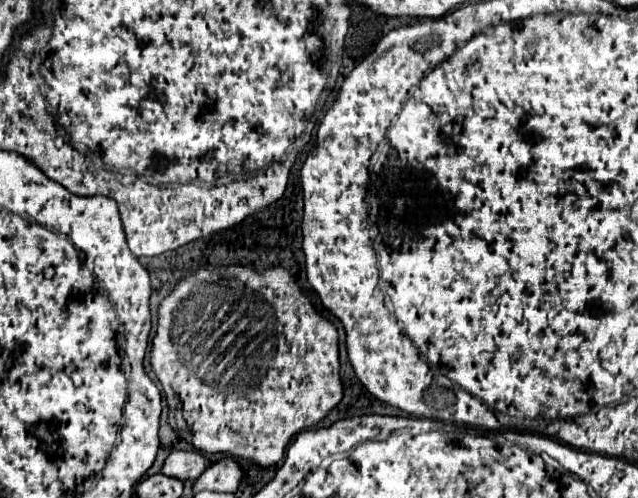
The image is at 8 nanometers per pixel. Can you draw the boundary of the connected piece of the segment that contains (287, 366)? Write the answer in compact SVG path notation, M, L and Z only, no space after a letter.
M201 265L201 267L197 267L197 271L183 277L173 287L173 291L159 303L157 331L153 337L149 363L151 363L155 377L161 381L163 393L167 397L169 425L177 433L181 433L181 439L185 439L187 443L191 443L195 449L199 449L203 453L209 453L209 455L229 453L239 461L249 461L249 463L257 465L259 469L267 469L275 463L279 463L289 439L295 433L309 429L309 427L317 425L319 421L323 421L329 415L329 411L335 409L343 399L343 383L341 383L341 375L339 375L341 365L339 365L337 327L333 321L325 319L323 315L319 315L315 311L309 297L299 289L293 275L289 275L287 269L283 269L283 267L271 267L267 271L257 271L255 267L247 267L247 265L227 265L227 267Z

